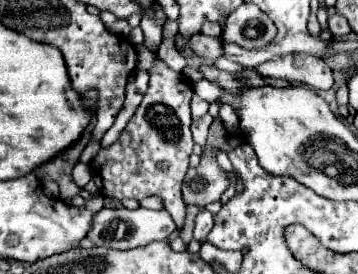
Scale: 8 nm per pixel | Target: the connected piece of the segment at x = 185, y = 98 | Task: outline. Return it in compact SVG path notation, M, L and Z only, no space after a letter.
M157 60L151 68L149 90L143 96L133 118L127 122L125 130L113 144L109 148L101 148L91 160L93 182L99 182L97 188L103 196L115 200L141 200L147 196L159 196L163 208L177 224L177 230L181 230L185 224L187 206L181 196L181 184L189 168L189 156L193 152L193 138L189 130L191 96L191 82L183 74L173 72L163 60Z

